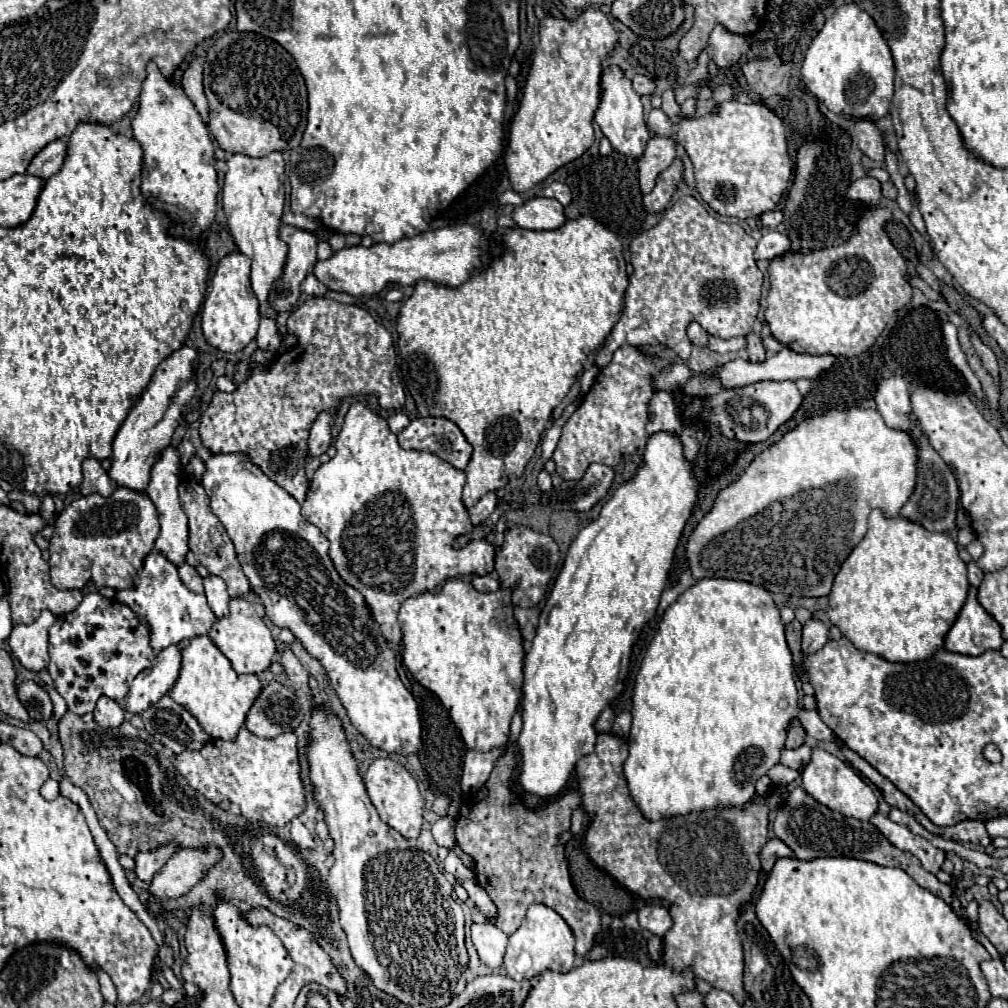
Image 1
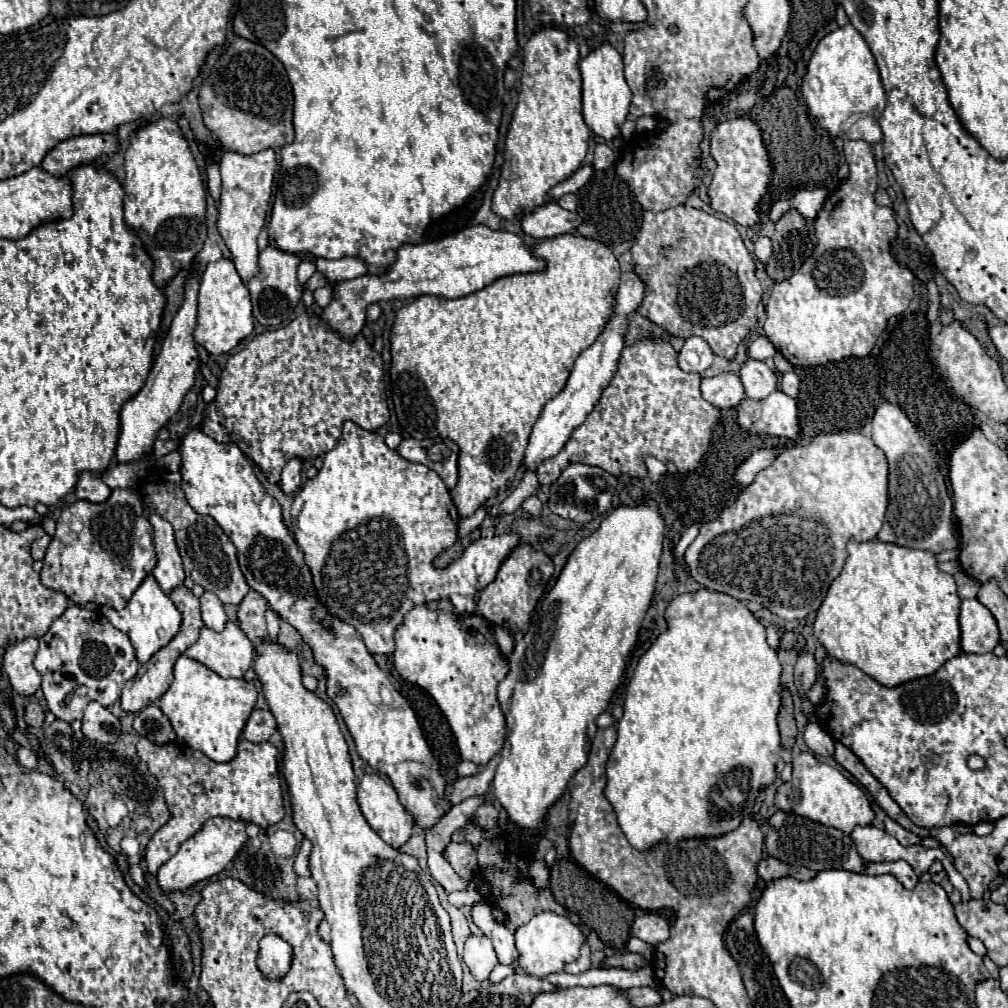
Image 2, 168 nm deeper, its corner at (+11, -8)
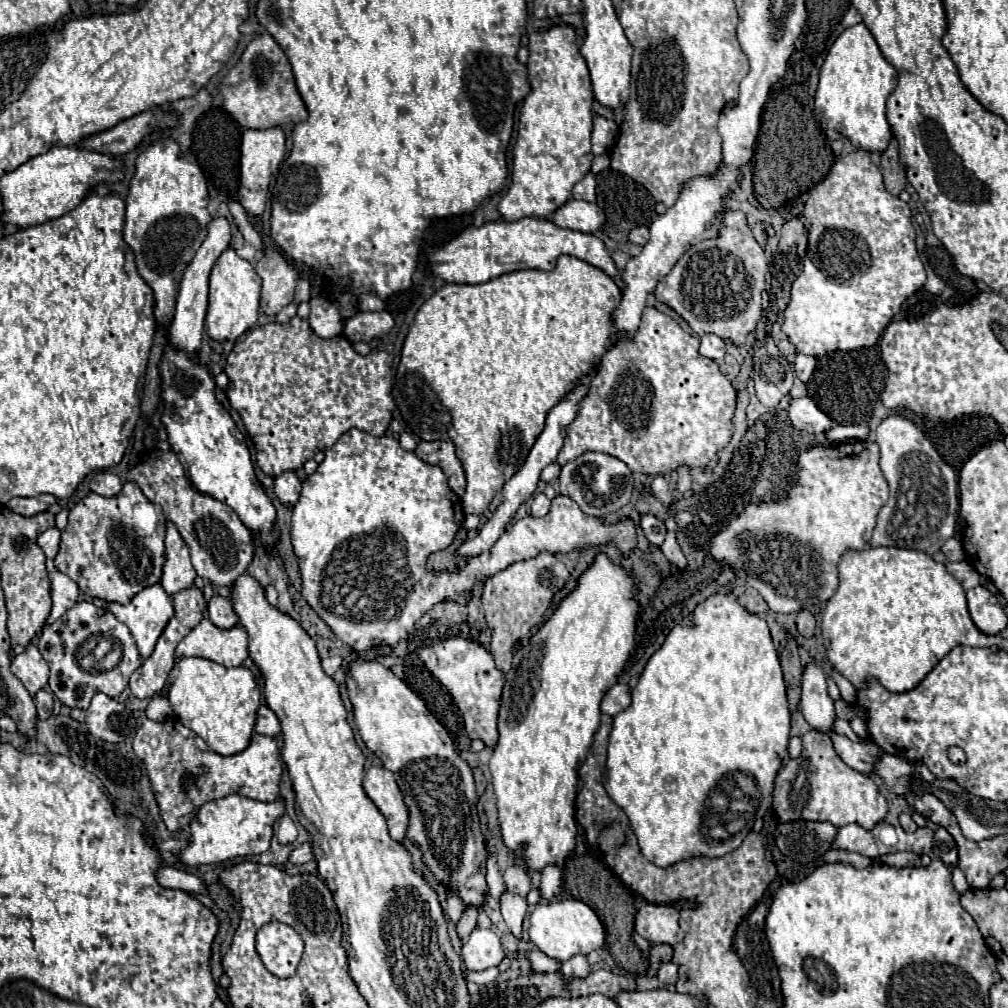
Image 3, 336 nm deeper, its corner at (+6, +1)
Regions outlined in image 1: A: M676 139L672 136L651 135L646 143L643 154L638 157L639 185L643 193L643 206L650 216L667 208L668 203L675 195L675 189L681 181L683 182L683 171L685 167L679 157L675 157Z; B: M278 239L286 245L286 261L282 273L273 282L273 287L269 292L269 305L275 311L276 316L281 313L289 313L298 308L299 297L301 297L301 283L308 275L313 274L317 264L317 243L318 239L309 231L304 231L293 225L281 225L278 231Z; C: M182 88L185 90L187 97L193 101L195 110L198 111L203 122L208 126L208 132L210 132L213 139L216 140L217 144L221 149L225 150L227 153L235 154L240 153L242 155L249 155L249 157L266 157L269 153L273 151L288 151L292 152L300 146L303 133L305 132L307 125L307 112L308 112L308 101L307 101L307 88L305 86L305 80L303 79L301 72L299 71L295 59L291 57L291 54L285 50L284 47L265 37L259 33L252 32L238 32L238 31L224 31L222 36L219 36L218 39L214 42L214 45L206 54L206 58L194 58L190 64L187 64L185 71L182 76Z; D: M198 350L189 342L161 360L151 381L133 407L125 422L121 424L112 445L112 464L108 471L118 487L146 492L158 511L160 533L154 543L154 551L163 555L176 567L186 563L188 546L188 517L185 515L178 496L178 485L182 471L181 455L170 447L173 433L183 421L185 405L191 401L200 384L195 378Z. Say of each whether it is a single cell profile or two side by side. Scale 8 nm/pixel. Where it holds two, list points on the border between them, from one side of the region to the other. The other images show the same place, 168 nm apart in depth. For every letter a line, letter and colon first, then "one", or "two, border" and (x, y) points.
A: two, border (675, 157), (656, 175), (652, 188), (643, 194)
B: one
C: two, border (205, 59), (203, 61), (202, 85), (208, 103), (207, 124)
D: two, border (169, 446), (160, 453), (152, 464), (146, 491)

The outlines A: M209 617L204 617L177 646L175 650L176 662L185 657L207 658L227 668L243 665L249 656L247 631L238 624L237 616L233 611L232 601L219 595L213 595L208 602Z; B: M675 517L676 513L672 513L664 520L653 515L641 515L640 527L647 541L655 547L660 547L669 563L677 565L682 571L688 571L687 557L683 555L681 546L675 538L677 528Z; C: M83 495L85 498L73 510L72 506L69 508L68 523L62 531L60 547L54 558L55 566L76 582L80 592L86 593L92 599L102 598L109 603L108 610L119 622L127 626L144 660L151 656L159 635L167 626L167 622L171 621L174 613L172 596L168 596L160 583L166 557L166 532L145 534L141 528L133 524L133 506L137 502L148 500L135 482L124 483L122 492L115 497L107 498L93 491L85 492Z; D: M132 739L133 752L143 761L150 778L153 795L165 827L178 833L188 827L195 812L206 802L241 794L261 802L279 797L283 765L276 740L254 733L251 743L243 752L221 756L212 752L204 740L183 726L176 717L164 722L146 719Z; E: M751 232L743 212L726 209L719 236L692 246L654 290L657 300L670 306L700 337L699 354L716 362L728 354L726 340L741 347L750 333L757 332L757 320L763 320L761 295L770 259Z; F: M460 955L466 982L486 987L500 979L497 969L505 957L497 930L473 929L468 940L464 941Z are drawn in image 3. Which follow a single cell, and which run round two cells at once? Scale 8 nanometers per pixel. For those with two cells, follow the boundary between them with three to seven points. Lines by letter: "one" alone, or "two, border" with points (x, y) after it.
A: two, border (208, 618), (223, 629), (232, 627), (237, 622)
B: two, border (664, 520), (665, 534), (660, 547)
C: two, border (159, 583), (143, 587), (126, 604), (116, 601), (109, 603)
D: one
E: two, border (700, 337), (704, 333), (715, 333), (724, 341)
F: two, border (496, 966), (491, 965), (480, 971), (464, 970)

